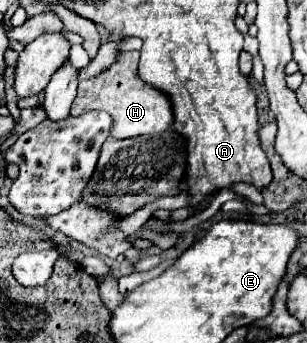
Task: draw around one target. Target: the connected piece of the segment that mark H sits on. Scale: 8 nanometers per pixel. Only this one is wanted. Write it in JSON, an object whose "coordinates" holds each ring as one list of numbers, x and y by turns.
{"coordinates":[[123,51,109,69,99,73,89,81,81,81,77,89,77,97,71,107,71,115,81,115,85,111,101,109,113,117,111,135,117,139,137,137,137,135,157,135,173,127,173,105,165,93,145,85,141,77,137,77,139,51]]}

